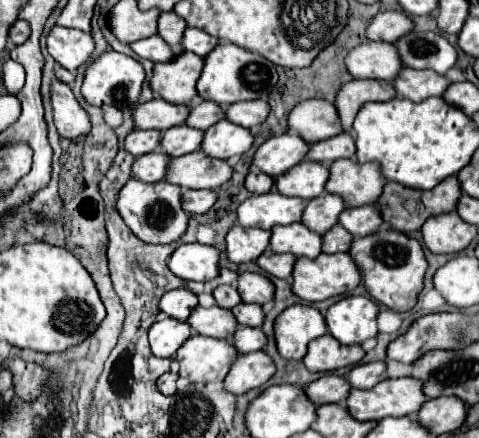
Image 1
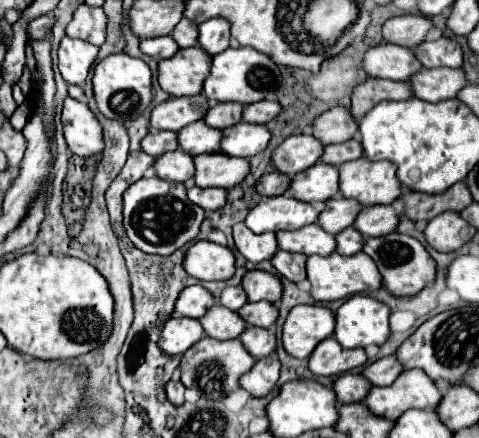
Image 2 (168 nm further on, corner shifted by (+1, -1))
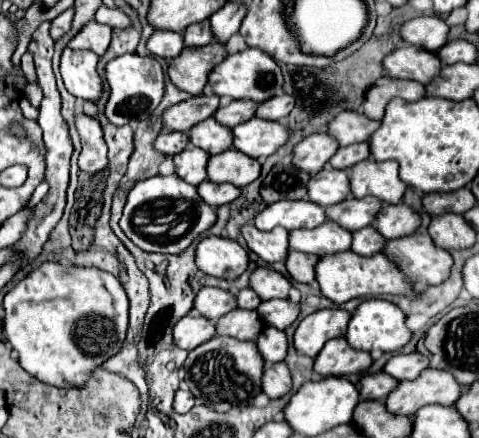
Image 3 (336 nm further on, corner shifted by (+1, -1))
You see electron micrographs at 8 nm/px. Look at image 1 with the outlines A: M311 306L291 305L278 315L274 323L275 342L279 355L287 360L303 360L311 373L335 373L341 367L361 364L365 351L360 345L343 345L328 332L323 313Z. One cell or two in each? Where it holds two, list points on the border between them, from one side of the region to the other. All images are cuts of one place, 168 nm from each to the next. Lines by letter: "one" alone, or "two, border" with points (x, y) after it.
A: two, border (328, 334), (322, 334), (313, 339), (307, 345), (307, 350), (302, 357), (303, 359)

